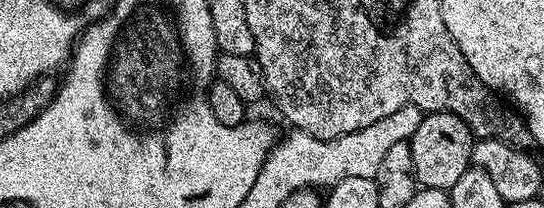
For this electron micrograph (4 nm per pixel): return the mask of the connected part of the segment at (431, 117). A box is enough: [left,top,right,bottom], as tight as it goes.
[409,112,476,192]

